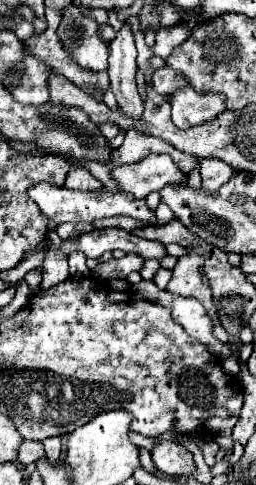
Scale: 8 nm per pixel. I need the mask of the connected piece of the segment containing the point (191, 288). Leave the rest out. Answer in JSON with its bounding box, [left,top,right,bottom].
[166,250,228,344]

